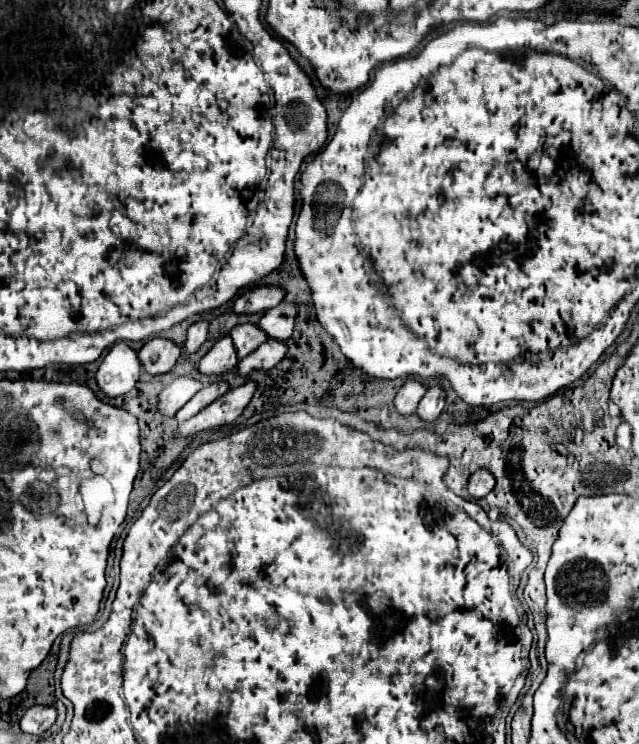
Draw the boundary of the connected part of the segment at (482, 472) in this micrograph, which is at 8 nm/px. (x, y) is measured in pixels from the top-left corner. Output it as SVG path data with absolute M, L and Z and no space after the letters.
M478 469L468 479L468 493L470 493L470 497L480 499L492 491L494 483L496 483L494 477L486 469Z

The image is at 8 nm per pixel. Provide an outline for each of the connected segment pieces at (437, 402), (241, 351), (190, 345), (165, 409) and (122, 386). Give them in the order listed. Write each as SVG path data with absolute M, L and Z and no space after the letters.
M432 385L432 387L426 389L426 395L418 403L416 413L420 415L420 419L424 419L428 423L434 423L444 409L444 399L446 399L446 391L440 385Z
M256 323L236 325L230 331L230 337L232 337L234 347L238 351L238 359L244 359L244 355L252 353L260 343L264 343L264 339L268 339L268 335Z
M200 319L200 321L194 321L190 327L188 327L188 341L186 341L186 353L194 353L204 341L208 339L208 321Z
M176 377L172 381L172 385L164 387L162 393L160 393L160 403L158 403L158 409L164 413L164 415L176 415L176 411L180 407L184 407L198 391L202 389L202 383L196 381L196 379L190 379L190 377Z
M120 341L104 357L96 373L96 381L98 387L108 397L118 397L128 393L136 385L140 373L142 373L142 363L138 359L138 353Z

